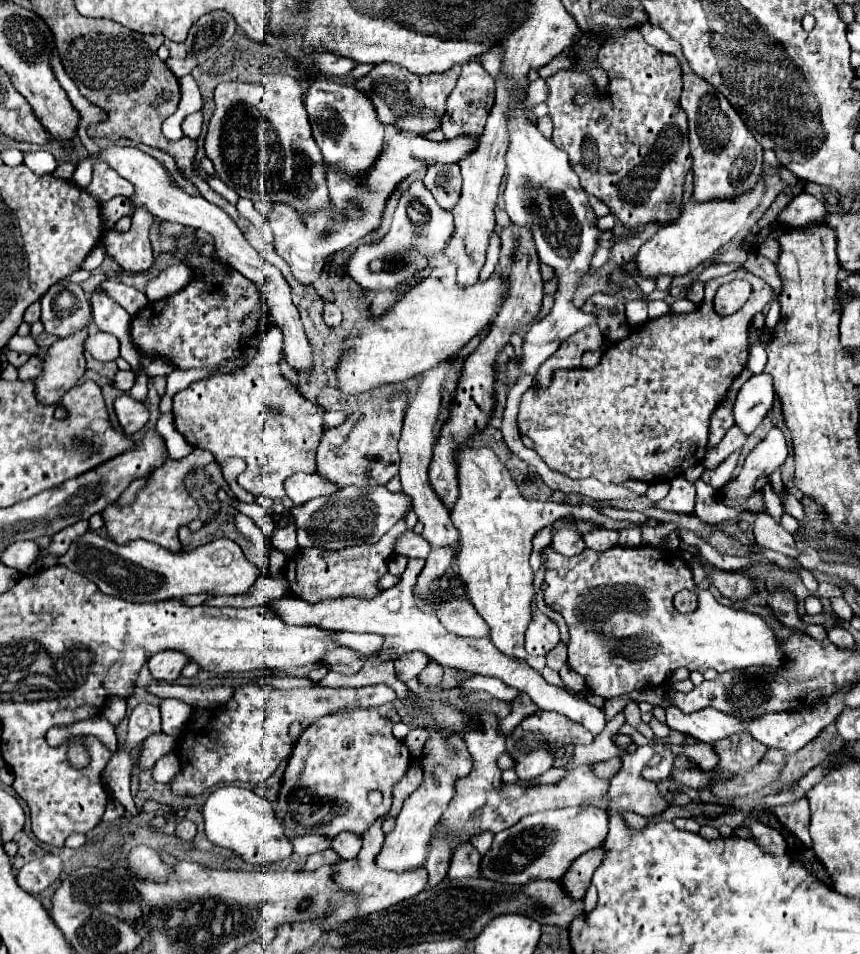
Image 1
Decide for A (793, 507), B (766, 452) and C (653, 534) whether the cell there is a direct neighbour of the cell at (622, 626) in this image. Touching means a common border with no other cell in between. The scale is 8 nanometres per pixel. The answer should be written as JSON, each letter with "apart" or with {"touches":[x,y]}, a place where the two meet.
{"A":"apart","B":"apart","C":{"touches":[649,546]}}

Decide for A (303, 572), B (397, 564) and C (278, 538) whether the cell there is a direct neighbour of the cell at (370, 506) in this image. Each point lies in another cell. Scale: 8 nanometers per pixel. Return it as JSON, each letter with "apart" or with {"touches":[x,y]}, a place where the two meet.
{"A":{"touches":[351,545]},"B":"apart","C":{"touches":[295,534]}}

